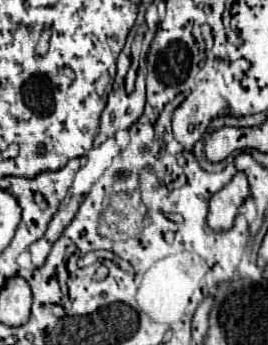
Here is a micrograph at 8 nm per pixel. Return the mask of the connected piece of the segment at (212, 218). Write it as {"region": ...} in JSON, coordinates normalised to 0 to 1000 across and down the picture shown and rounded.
{"region":[[[884,501],[862,530],[847,530],[825,554],[810,554],[780,577],[780,617],[772,617],[772,652],[795,670],[847,670],[869,658],[869,635],[907,594],[907,583],[929,565],[922,513],[907,501]]]}

